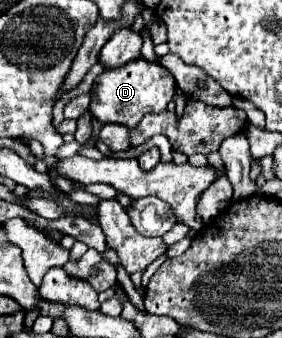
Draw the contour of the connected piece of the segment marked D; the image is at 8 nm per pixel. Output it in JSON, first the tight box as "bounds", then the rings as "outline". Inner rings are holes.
{"bounds":[90,58,176,128],"outline":[[[136,58],[130,64],[124,64],[122,68],[116,70],[104,70],[96,80],[94,86],[90,90],[90,114],[100,120],[102,124],[122,124],[126,128],[134,128],[146,114],[158,114],[162,110],[166,110],[168,102],[174,100],[174,90],[176,90],[176,82],[170,76],[170,72],[158,64],[150,64],[144,58]]]}

